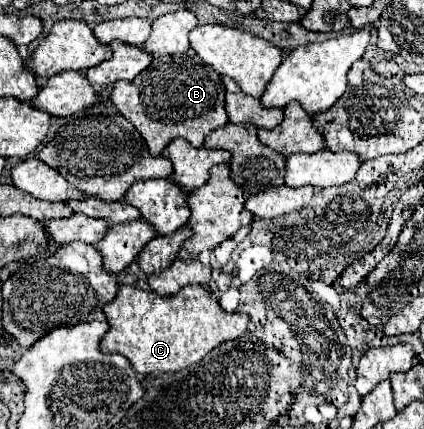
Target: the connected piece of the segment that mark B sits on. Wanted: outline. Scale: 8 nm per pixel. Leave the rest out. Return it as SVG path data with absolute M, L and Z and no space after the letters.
M189 50L179 56L159 56L135 80L119 80L111 92L115 108L133 122L145 138L153 156L163 154L163 148L173 138L185 138L193 146L203 146L209 132L229 122L225 112L225 86L221 76Z

